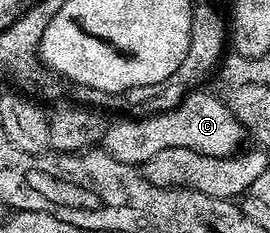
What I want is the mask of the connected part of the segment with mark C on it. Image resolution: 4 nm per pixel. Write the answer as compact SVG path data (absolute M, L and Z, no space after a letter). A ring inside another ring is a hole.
M192 92L177 108L168 108L165 112L144 116L141 120L120 120L117 124L116 121L109 123L102 141L102 148L118 162L139 166L146 162L146 158L154 158L154 154L171 148L185 148L207 156L234 156L241 151L243 144L240 143L243 140L246 140L244 127L237 122L236 115L232 113L231 107L225 101L223 104L218 97L211 96L208 92Z

